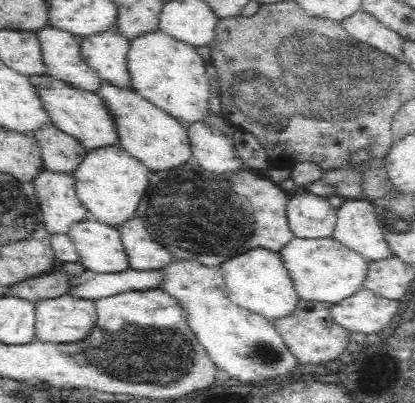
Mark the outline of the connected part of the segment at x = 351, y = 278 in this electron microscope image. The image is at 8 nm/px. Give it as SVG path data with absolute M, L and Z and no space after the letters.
M292 237L279 254L284 267L288 270L298 299L307 302L334 304L354 295L362 288L368 269L368 262L360 254L342 245L334 237L322 239Z

